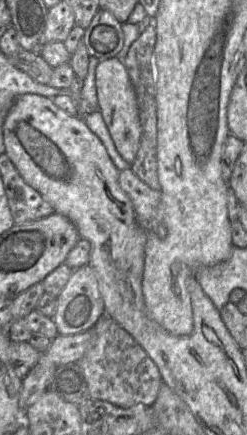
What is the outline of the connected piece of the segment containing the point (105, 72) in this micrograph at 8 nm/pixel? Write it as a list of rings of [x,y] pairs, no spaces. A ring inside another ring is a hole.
[[[117,58],[102,60],[96,67],[95,85],[99,110],[121,157],[132,164],[141,141],[141,123],[136,93],[125,65]]]

